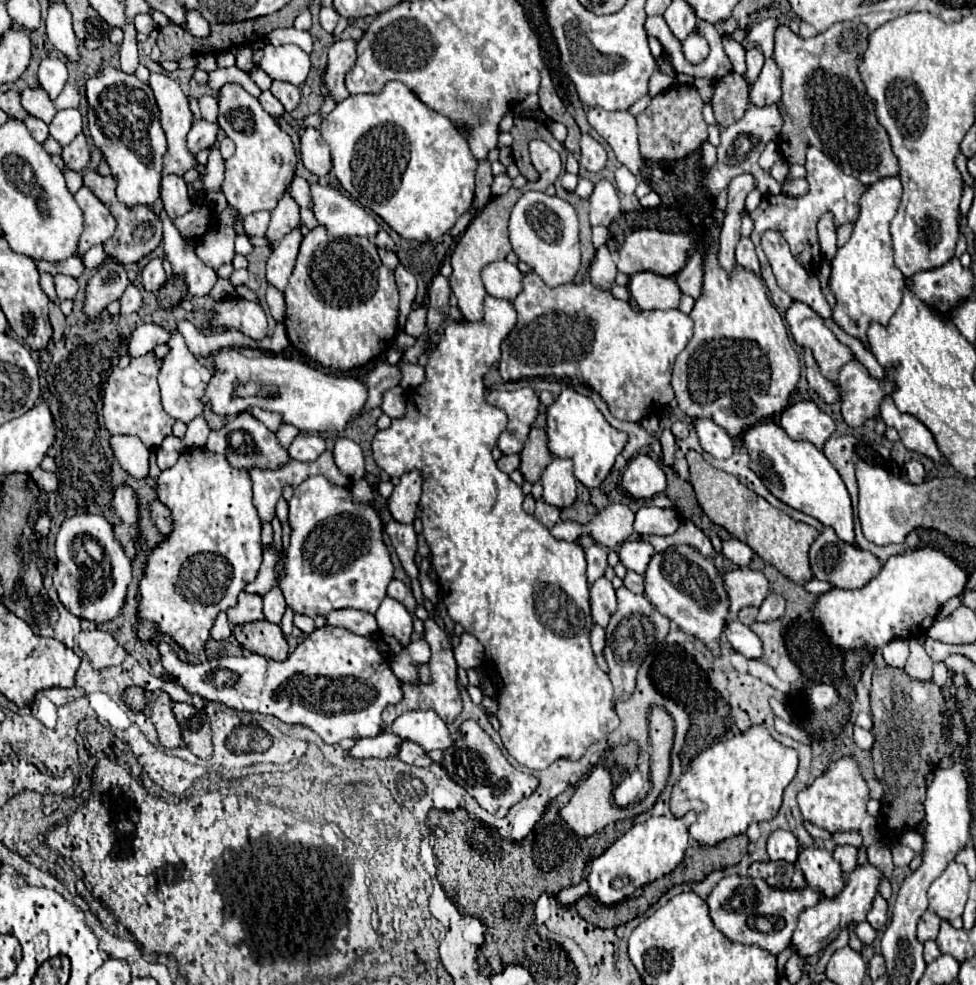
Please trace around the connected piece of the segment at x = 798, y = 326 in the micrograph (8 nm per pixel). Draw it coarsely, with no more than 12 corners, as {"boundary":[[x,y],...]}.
{"boundary":[[794,302],[784,318],[794,342],[810,348],[824,378],[836,384],[854,358],[820,316]]}

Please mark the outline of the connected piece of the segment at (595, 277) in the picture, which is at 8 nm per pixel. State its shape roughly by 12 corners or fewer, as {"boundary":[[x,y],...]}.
{"boundary":[[606,246],[598,248],[590,268],[596,286],[628,300],[628,288],[614,282],[616,264]]}

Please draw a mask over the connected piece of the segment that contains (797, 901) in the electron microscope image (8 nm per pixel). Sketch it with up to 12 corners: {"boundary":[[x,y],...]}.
{"boundary":[[726,876],[706,902],[730,940],[792,948],[822,890]]}

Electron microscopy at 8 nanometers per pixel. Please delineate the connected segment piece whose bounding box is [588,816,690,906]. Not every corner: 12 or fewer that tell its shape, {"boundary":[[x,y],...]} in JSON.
{"boundary":[[652,816],[590,864],[606,906],[672,872],[686,818]]}

